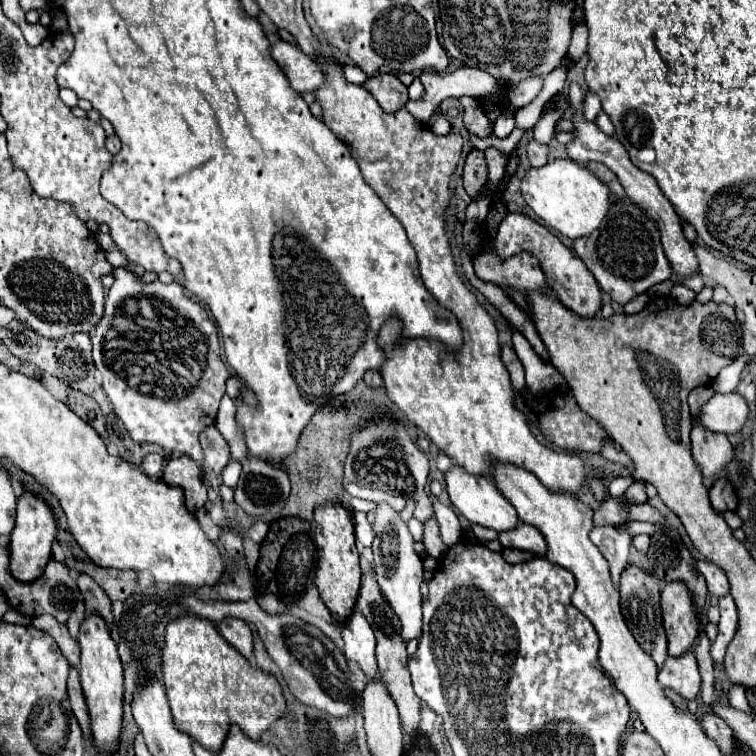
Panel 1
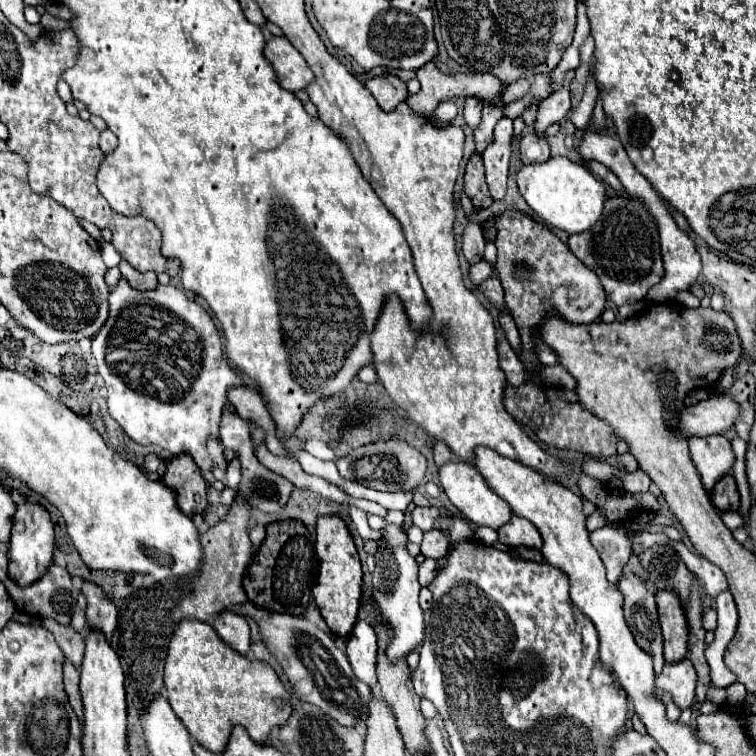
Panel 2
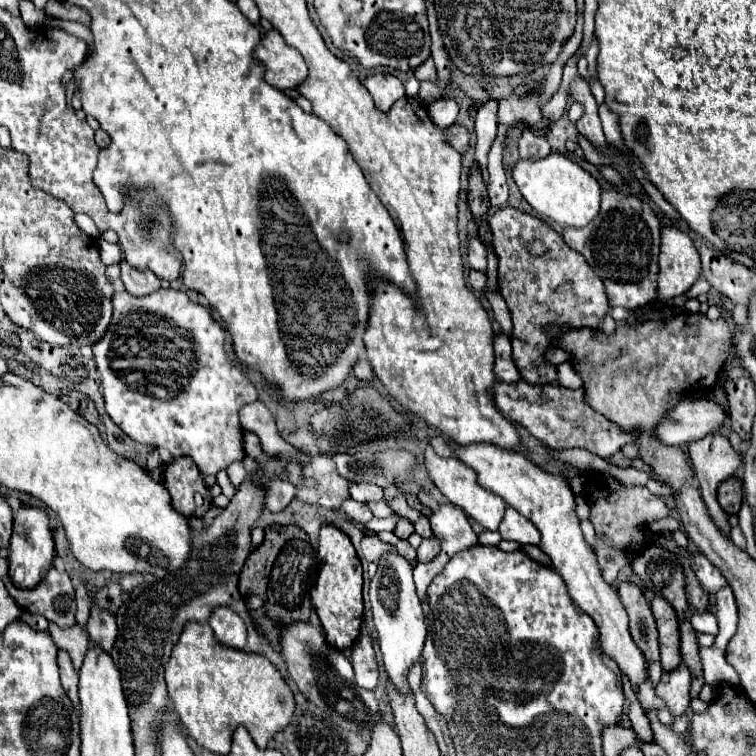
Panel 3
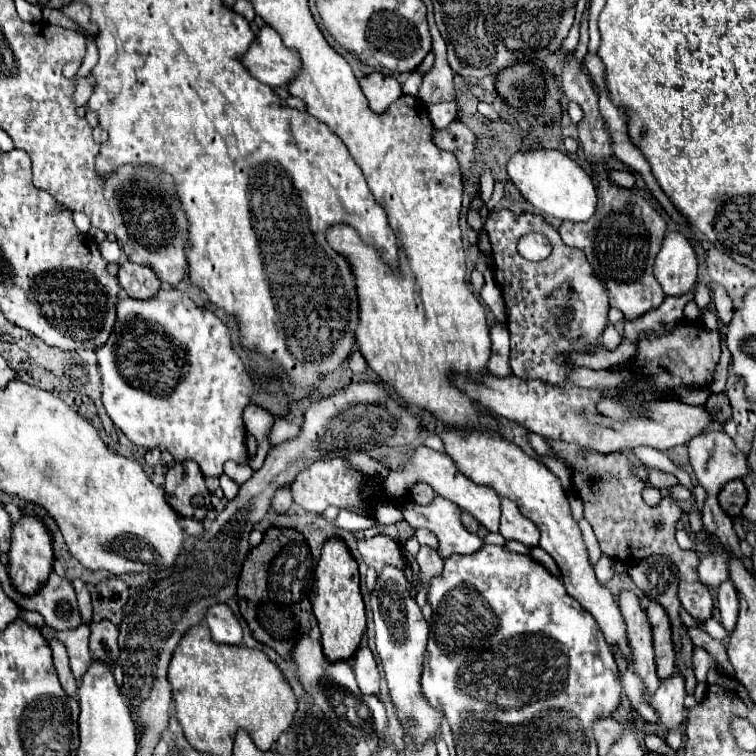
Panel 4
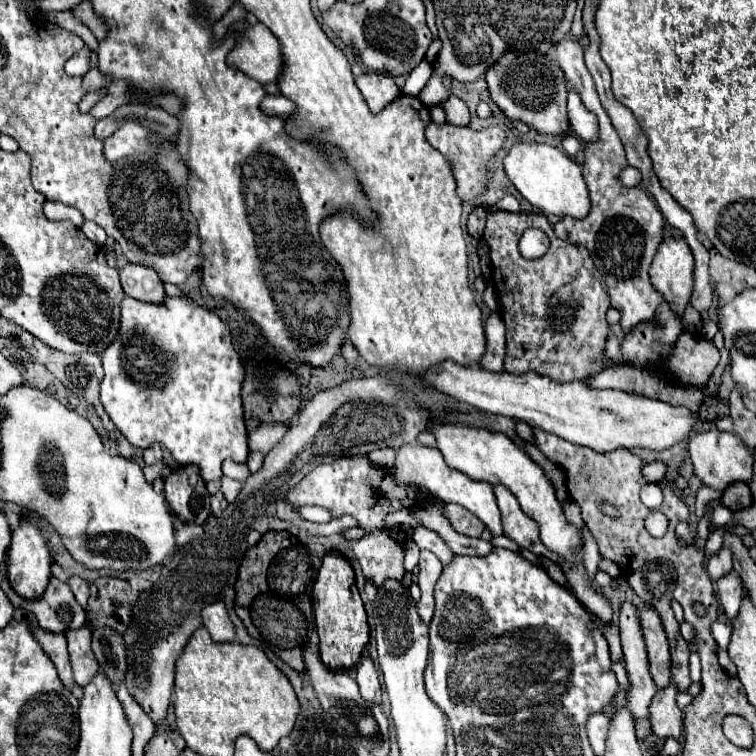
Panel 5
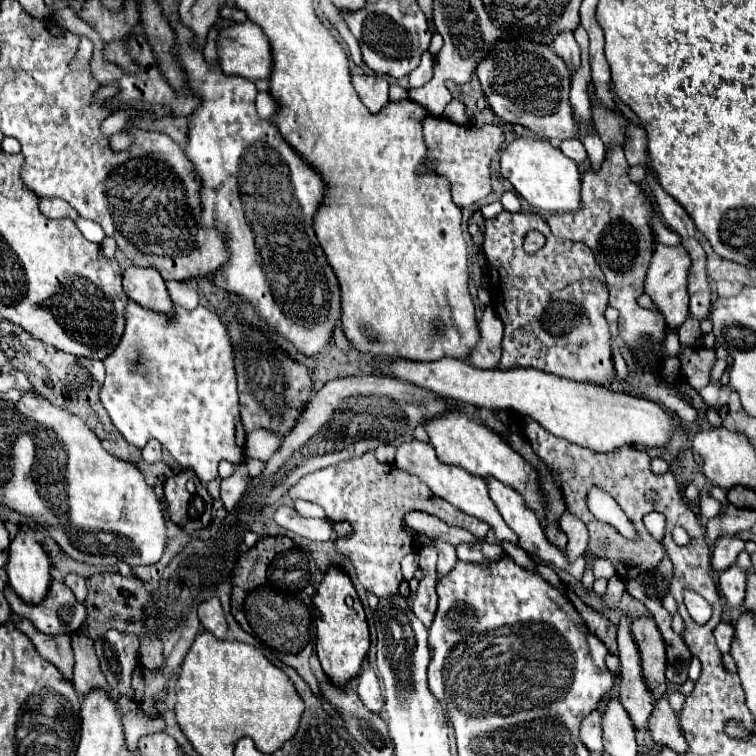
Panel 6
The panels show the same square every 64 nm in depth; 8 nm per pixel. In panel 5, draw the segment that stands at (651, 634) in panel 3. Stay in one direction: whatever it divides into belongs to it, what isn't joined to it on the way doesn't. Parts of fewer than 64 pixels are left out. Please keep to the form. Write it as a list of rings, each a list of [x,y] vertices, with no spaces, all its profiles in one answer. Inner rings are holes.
[[[630,600],[622,602],[618,628],[620,628],[620,638],[622,638],[624,664],[630,676],[628,710],[636,718],[646,718],[650,700],[656,694],[656,684],[650,674],[650,662],[648,662],[648,652],[646,652],[646,642],[644,642],[638,610]]]

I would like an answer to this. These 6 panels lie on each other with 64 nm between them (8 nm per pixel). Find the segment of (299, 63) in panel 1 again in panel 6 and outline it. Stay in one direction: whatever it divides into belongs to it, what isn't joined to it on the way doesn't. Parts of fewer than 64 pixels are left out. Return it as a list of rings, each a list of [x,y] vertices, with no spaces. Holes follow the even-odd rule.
[[[254,22],[224,28],[218,38],[218,60],[226,74],[248,80],[268,80],[272,74],[272,46]]]

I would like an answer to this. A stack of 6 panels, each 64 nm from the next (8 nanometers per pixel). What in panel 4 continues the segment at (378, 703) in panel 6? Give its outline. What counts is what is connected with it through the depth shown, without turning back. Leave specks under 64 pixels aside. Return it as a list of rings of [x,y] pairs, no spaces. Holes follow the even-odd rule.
[[[362,642],[360,648],[356,650],[356,654],[352,658],[352,668],[356,672],[356,680],[358,680],[360,690],[364,694],[378,694],[380,674],[378,674],[378,666],[376,666],[374,654],[368,648],[366,642]]]

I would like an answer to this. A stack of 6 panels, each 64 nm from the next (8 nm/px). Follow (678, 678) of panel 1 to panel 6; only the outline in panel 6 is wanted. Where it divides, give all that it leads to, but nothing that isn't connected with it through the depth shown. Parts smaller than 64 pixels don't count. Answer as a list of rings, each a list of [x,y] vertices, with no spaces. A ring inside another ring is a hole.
[[[662,696],[654,702],[654,712],[648,720],[648,730],[654,738],[654,742],[664,744],[664,746],[676,750],[678,754],[684,754],[688,744],[682,736],[682,730],[678,724],[678,714],[672,710],[668,696]]]

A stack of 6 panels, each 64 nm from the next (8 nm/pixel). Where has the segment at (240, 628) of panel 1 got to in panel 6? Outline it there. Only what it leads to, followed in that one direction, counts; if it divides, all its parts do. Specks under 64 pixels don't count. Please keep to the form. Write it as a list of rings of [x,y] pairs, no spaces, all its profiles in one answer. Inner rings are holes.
[[[212,598],[212,600],[204,602],[198,610],[198,618],[200,618],[202,626],[208,632],[212,632],[218,640],[224,640],[228,636],[228,624],[226,624],[224,610],[222,610],[218,598]]]

